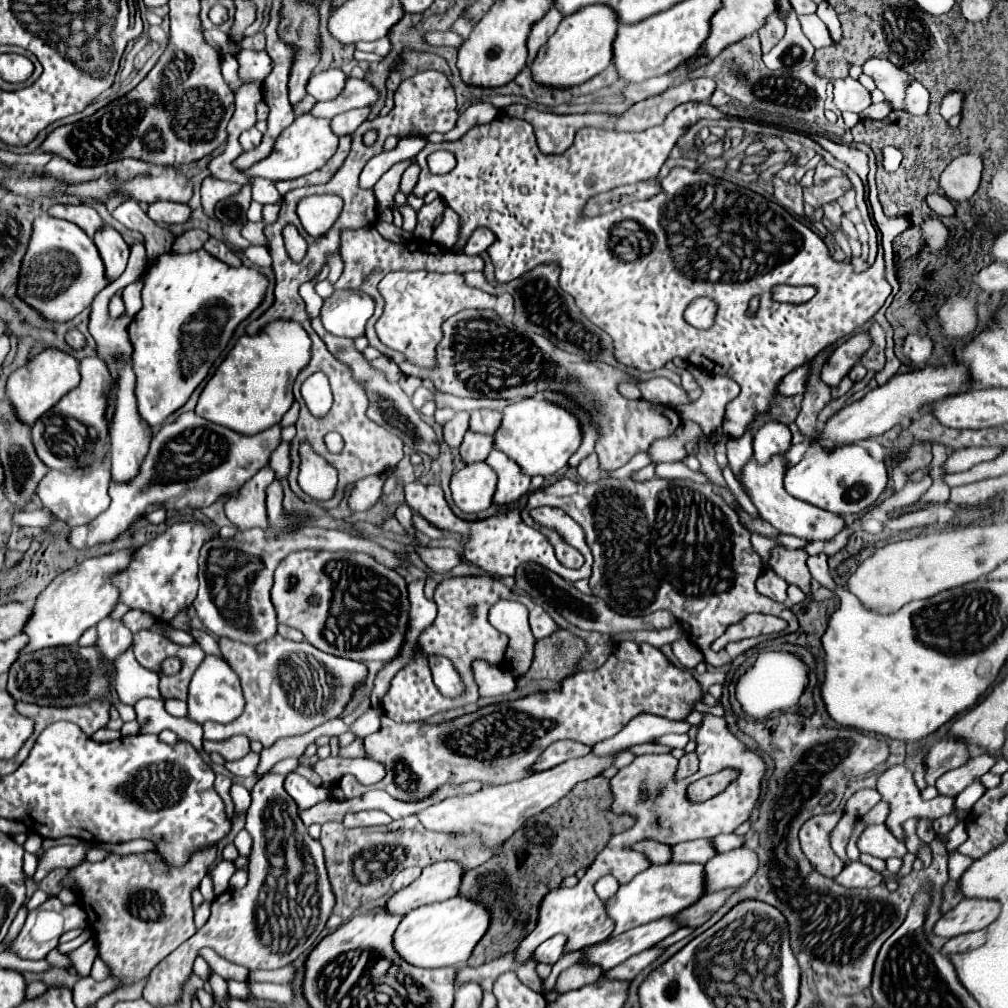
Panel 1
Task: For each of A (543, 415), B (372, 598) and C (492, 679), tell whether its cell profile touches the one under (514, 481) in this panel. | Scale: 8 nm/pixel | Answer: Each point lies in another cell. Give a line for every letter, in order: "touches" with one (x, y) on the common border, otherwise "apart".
A: touches (513, 460)
B: apart
C: apart

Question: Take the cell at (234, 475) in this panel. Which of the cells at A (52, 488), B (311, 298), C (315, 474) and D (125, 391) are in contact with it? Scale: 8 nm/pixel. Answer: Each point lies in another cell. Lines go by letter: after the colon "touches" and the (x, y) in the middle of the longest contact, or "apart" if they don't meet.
A: touches (99, 514)
B: apart
C: apart
D: touches (140, 463)

